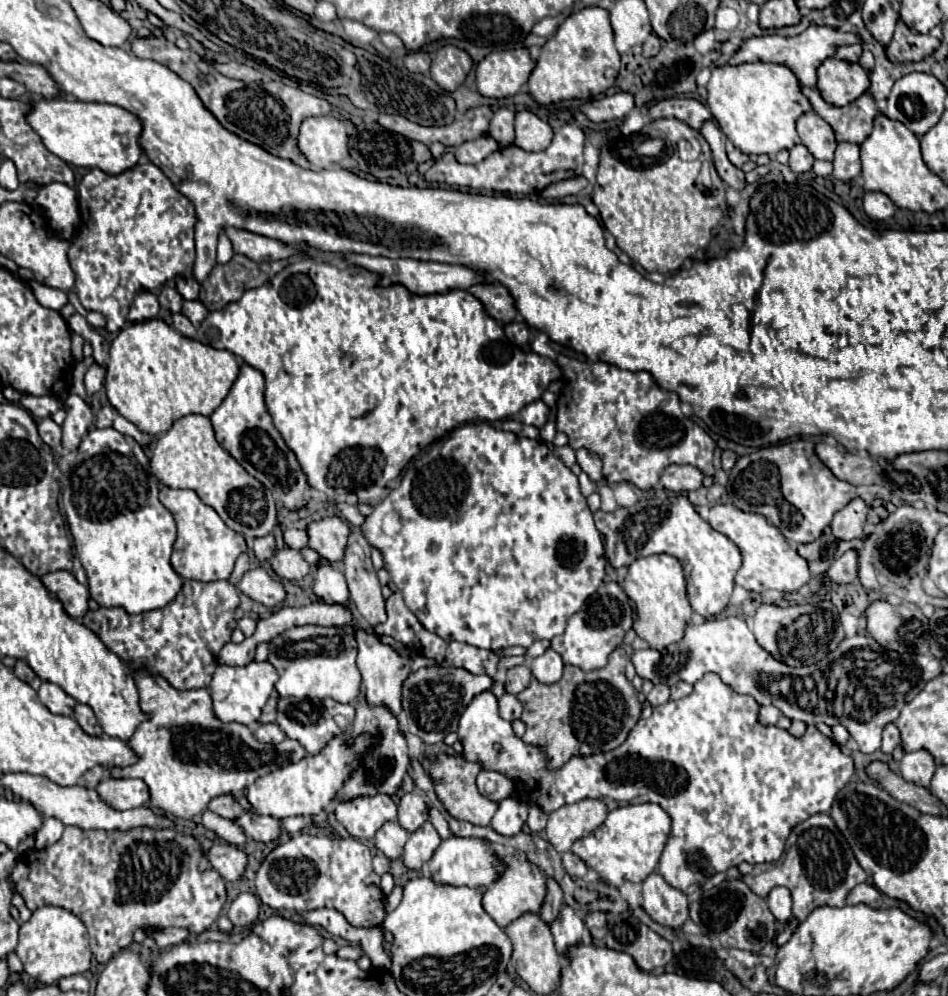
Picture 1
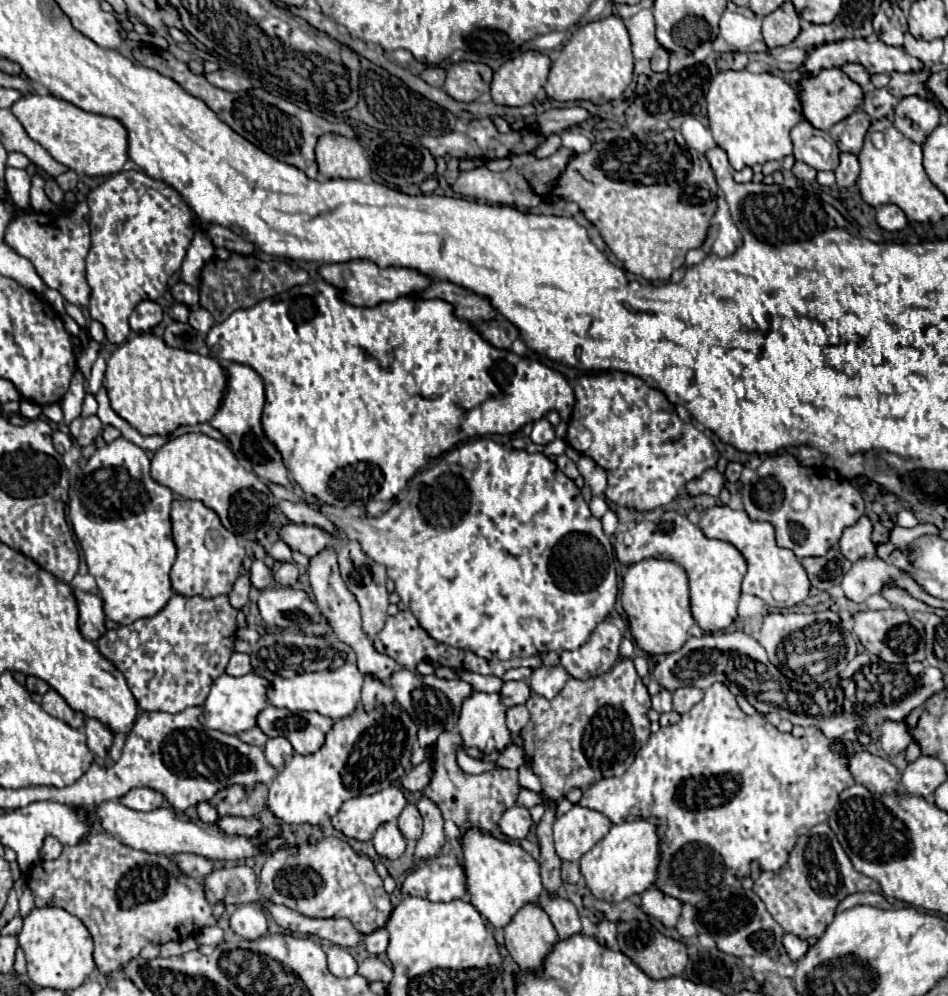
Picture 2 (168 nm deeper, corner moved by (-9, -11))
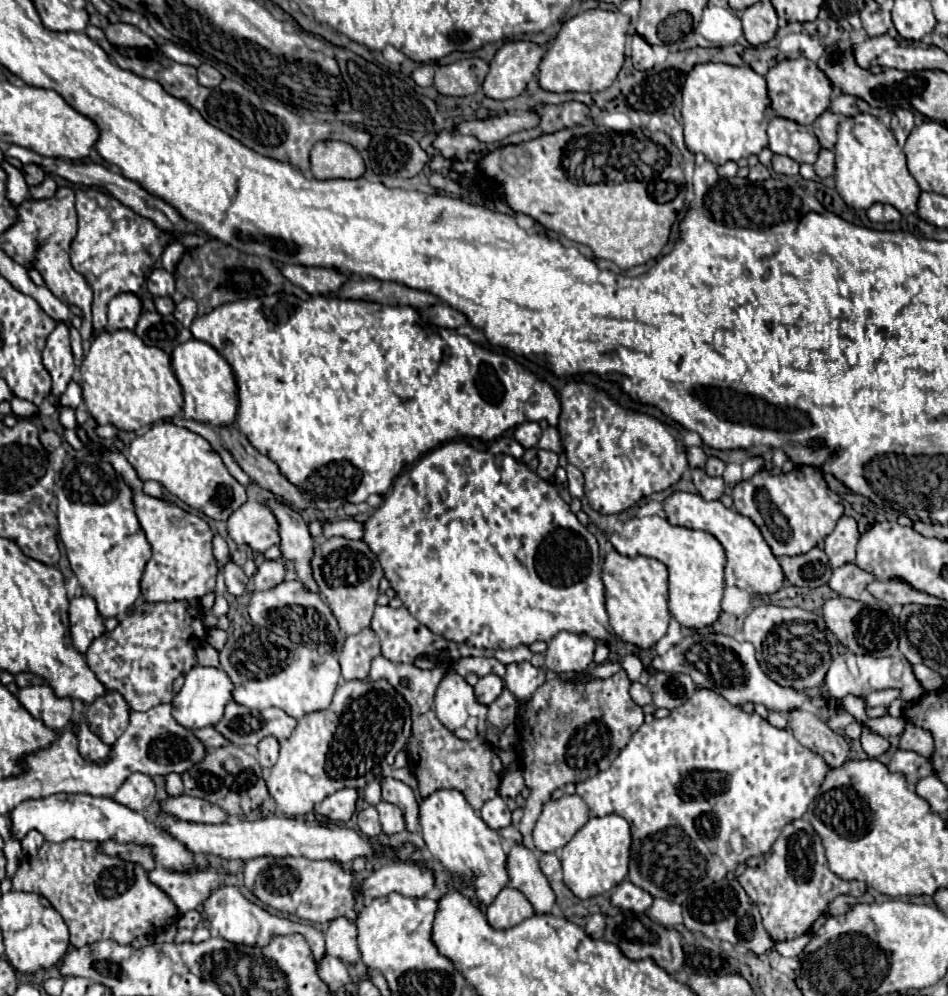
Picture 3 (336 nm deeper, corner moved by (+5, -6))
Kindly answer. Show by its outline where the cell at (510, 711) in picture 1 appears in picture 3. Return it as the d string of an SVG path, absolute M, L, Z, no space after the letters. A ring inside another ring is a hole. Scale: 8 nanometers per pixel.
M505 688L501 696L487 706L487 722L497 728L505 728L515 720L517 714L517 700L515 696Z

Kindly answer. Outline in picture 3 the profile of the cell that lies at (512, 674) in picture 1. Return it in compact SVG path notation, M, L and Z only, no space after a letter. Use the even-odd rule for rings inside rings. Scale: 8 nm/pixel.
M487 674L483 678L479 678L479 682L473 686L475 690L475 698L479 704L489 706L503 690L503 680L497 674Z

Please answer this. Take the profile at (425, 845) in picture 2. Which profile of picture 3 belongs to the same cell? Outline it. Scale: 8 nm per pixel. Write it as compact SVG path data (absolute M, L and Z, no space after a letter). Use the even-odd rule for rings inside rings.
M385 776L381 778L381 796L385 802L391 802L401 808L407 822L407 830L417 830L417 796L407 784Z

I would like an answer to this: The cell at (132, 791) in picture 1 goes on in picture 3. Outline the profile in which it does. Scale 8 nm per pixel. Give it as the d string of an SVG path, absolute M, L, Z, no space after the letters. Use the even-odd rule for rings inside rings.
M135 772L125 780L113 798L135 812L141 812L155 800L155 782L151 776Z

